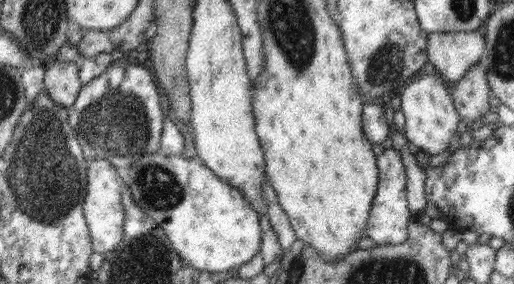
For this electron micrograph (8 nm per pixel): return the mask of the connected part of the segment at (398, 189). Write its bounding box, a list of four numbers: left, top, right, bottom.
[366,144,413,245]

